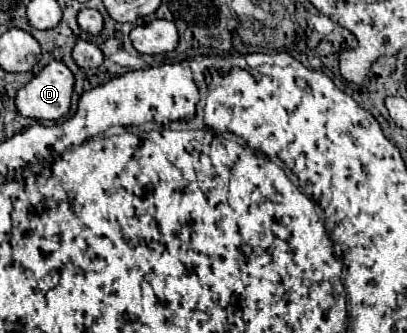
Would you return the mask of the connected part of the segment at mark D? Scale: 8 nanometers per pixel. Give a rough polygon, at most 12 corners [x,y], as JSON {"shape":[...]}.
{"shape":[[50,61],[18,89],[24,117],[56,121],[68,113],[72,71]]}

